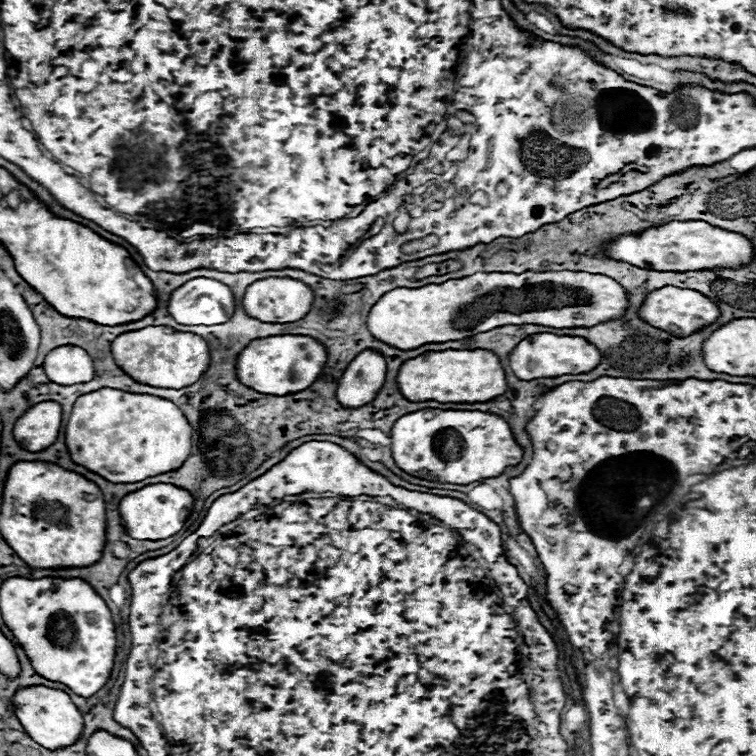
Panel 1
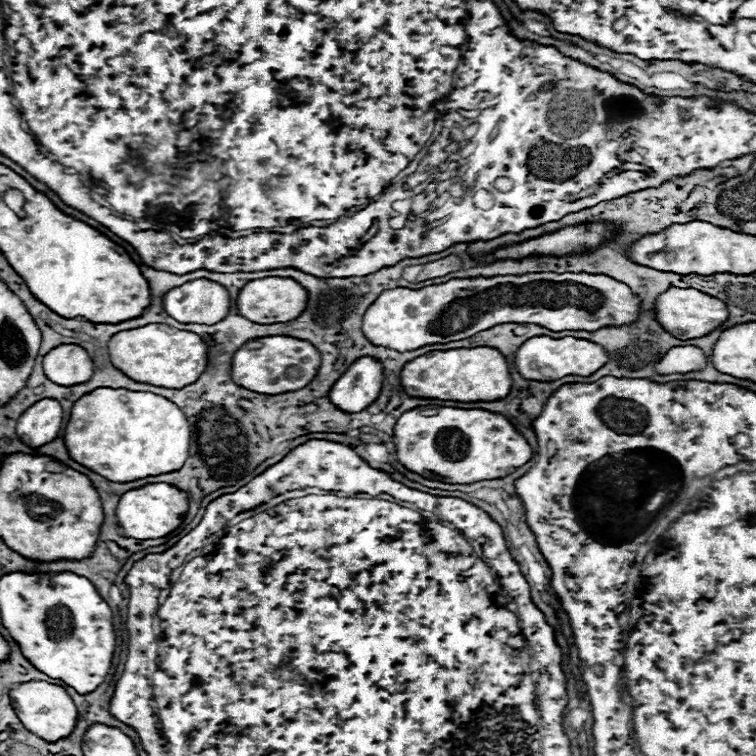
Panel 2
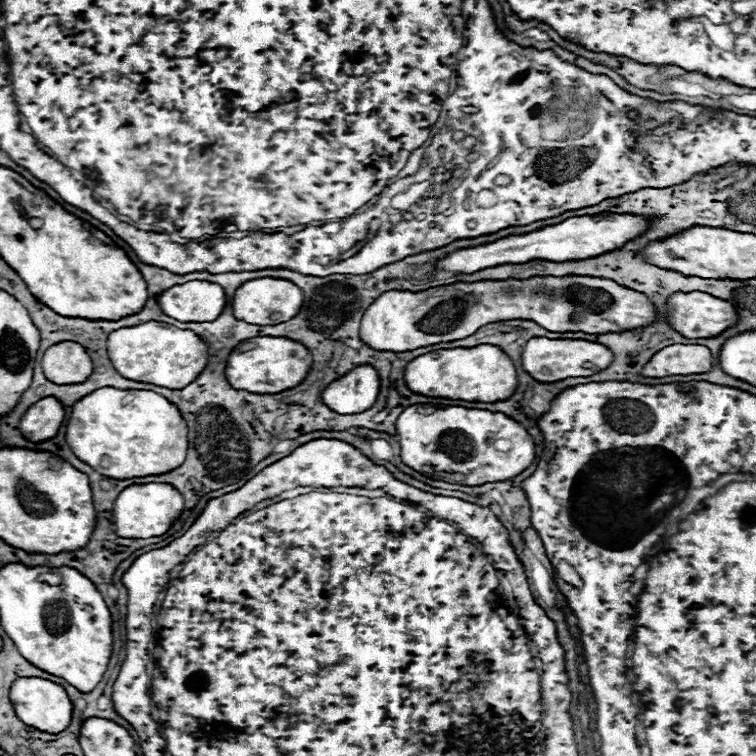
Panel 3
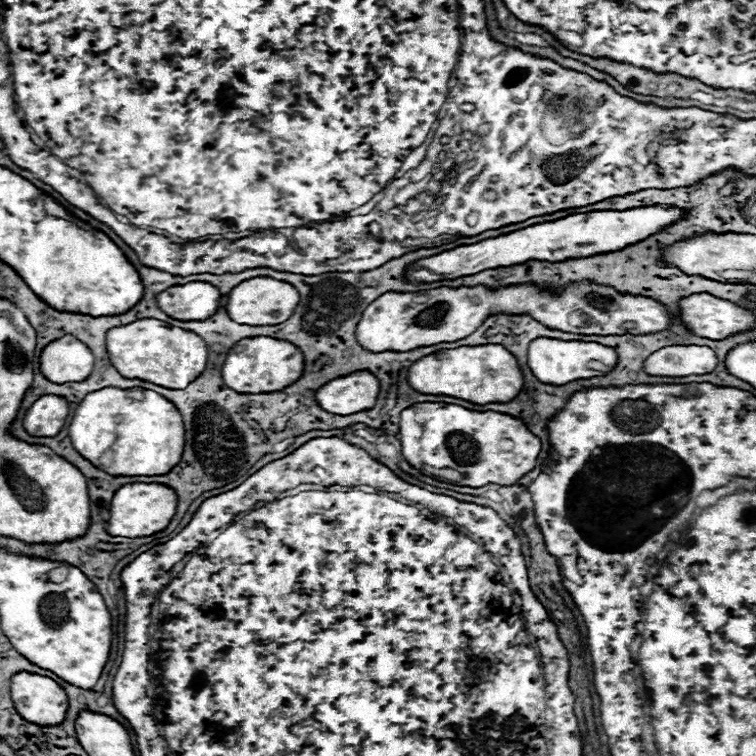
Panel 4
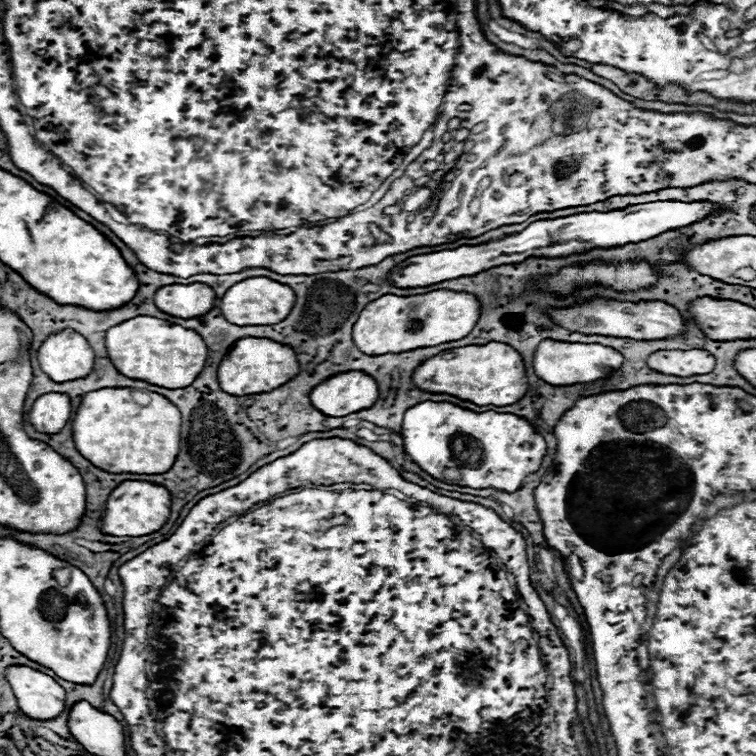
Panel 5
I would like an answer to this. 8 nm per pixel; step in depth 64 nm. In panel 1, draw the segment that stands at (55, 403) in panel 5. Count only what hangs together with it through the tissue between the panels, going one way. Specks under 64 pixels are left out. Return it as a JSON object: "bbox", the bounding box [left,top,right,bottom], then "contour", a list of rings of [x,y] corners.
{"bbox":[14,404,62,452],"contour":[[[34,404],[14,424],[16,442],[28,452],[40,452],[56,442],[62,422],[60,404]]]}

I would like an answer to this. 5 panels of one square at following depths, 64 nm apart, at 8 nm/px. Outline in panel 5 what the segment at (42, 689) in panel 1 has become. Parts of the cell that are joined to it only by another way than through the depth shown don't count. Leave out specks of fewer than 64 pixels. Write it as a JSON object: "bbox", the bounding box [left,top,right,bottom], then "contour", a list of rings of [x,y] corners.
{"bbox":[6,666,66,720],"contour":[[[14,666],[8,668],[6,680],[12,686],[18,708],[28,718],[52,720],[62,714],[66,696],[64,688],[54,678],[26,666]]]}

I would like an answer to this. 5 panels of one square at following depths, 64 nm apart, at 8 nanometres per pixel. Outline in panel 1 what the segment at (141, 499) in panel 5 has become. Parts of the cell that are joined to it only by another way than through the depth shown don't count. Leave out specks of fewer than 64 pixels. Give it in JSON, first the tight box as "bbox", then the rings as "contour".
{"bbox":[120,482,194,540],"contour":[[[158,482],[126,494],[120,500],[120,516],[126,532],[134,540],[164,540],[174,536],[184,526],[184,522],[180,520],[180,512],[182,508],[190,508],[192,504],[194,504],[194,496],[188,490],[178,488],[174,484]]]}

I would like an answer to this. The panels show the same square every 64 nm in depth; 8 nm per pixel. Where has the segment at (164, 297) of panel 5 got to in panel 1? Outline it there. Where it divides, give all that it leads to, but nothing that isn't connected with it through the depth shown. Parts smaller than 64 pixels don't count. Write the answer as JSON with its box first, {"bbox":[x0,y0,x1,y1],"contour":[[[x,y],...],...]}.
{"bbox":[168,278,234,326],"contour":[[[194,278],[176,288],[168,302],[170,316],[184,326],[224,324],[234,314],[232,290],[210,278]]]}

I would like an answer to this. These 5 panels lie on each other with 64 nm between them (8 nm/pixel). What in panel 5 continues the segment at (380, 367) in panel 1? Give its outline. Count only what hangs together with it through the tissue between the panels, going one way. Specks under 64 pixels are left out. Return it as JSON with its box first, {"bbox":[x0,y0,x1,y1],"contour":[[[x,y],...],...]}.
{"bbox":[310,372,378,416],"contour":[[[342,372],[312,388],[310,400],[326,416],[348,416],[376,404],[378,382],[366,372]]]}

